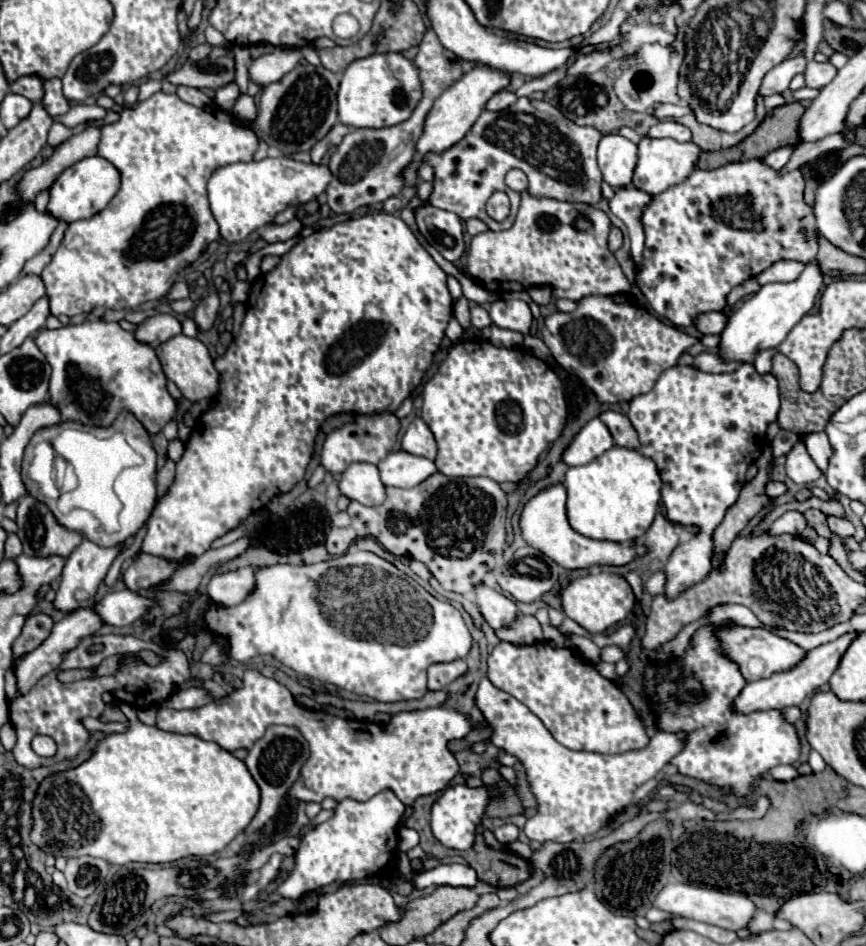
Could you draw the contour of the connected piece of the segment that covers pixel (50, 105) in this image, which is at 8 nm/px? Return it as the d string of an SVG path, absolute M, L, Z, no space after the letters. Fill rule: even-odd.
M46 80L44 90L46 90L46 94L44 94L42 106L44 106L44 110L48 110L50 116L60 116L60 114L66 114L70 110L70 102L62 94L60 80Z

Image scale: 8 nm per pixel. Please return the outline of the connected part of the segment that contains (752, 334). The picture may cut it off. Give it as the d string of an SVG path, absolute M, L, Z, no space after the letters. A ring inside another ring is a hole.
M816 260L808 262L802 274L792 282L774 282L762 286L756 294L752 294L740 310L736 310L728 318L728 328L724 328L720 356L724 360L738 360L738 362L752 362L754 354L766 348L776 348L788 332L814 308L820 290L824 288L822 270Z

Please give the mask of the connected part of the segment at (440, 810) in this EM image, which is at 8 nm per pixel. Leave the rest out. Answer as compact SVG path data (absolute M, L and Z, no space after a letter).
M466 784L462 786L450 786L442 792L442 796L434 802L432 806L432 832L434 836L448 848L454 850L468 850L474 844L474 834L476 828L482 824L484 818L484 810L488 808L488 798L500 798L504 796L504 788L502 786L478 786L478 788L470 788Z

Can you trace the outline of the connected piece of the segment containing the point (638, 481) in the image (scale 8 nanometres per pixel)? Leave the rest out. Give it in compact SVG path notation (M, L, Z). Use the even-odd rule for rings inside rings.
M612 446L610 450L606 450L602 456L598 456L590 464L568 468L564 486L568 492L568 502L566 502L568 522L576 532L580 532L582 536L594 538L594 540L612 540L612 542L624 544L624 542L632 542L640 538L650 528L658 512L658 504L660 504L662 478L652 458L646 458L638 450Z

